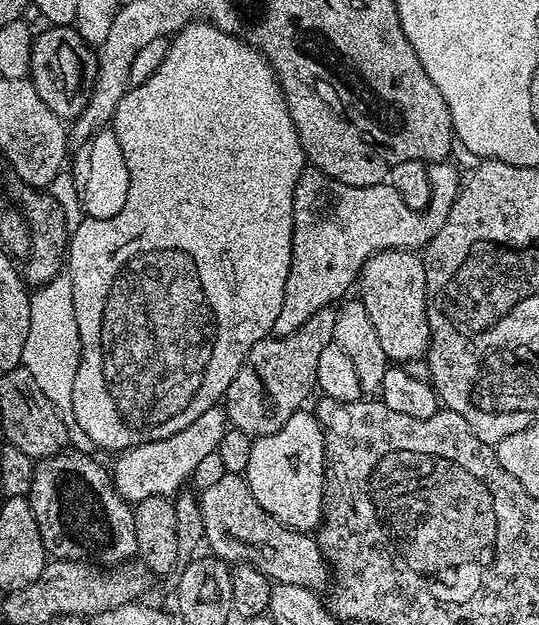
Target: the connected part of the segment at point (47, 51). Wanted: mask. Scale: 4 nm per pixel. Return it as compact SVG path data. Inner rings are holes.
M49 26L46 29L31 40L28 79L53 114L63 121L72 121L86 105L84 85L82 89L82 59L88 47L73 26Z

